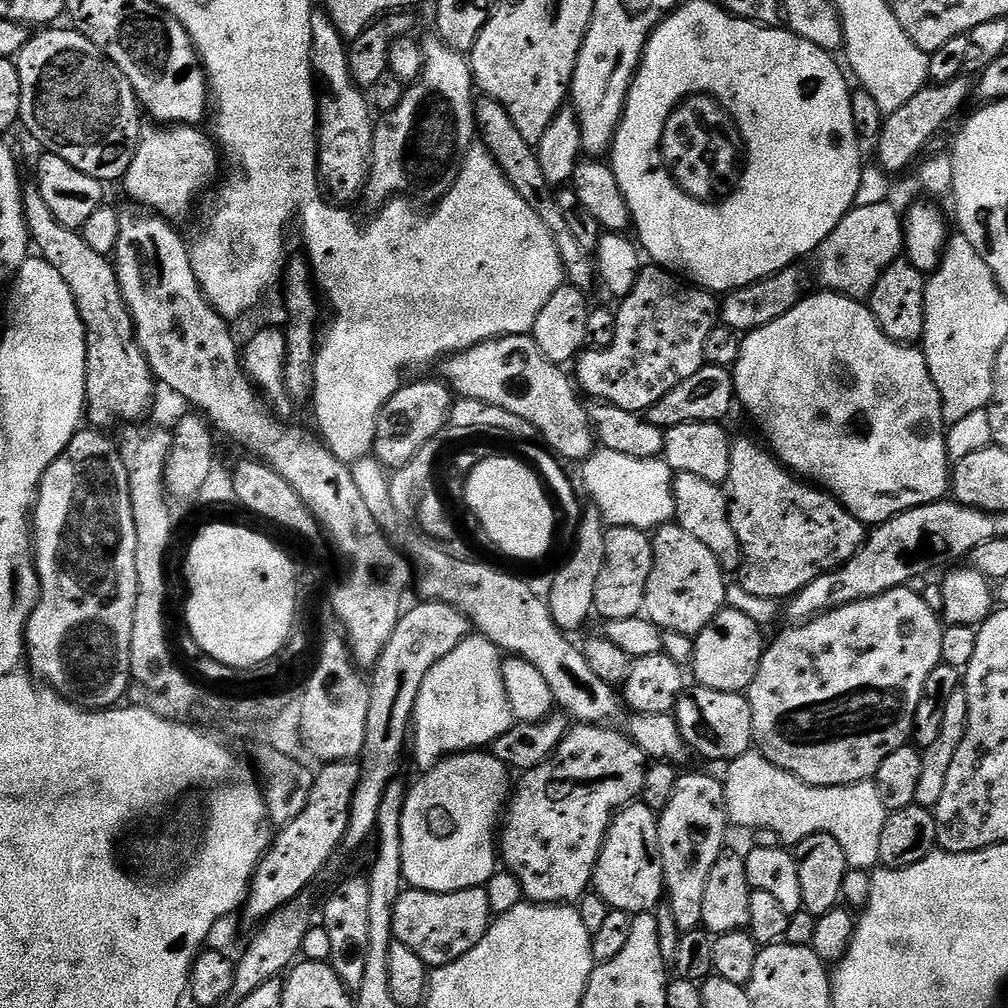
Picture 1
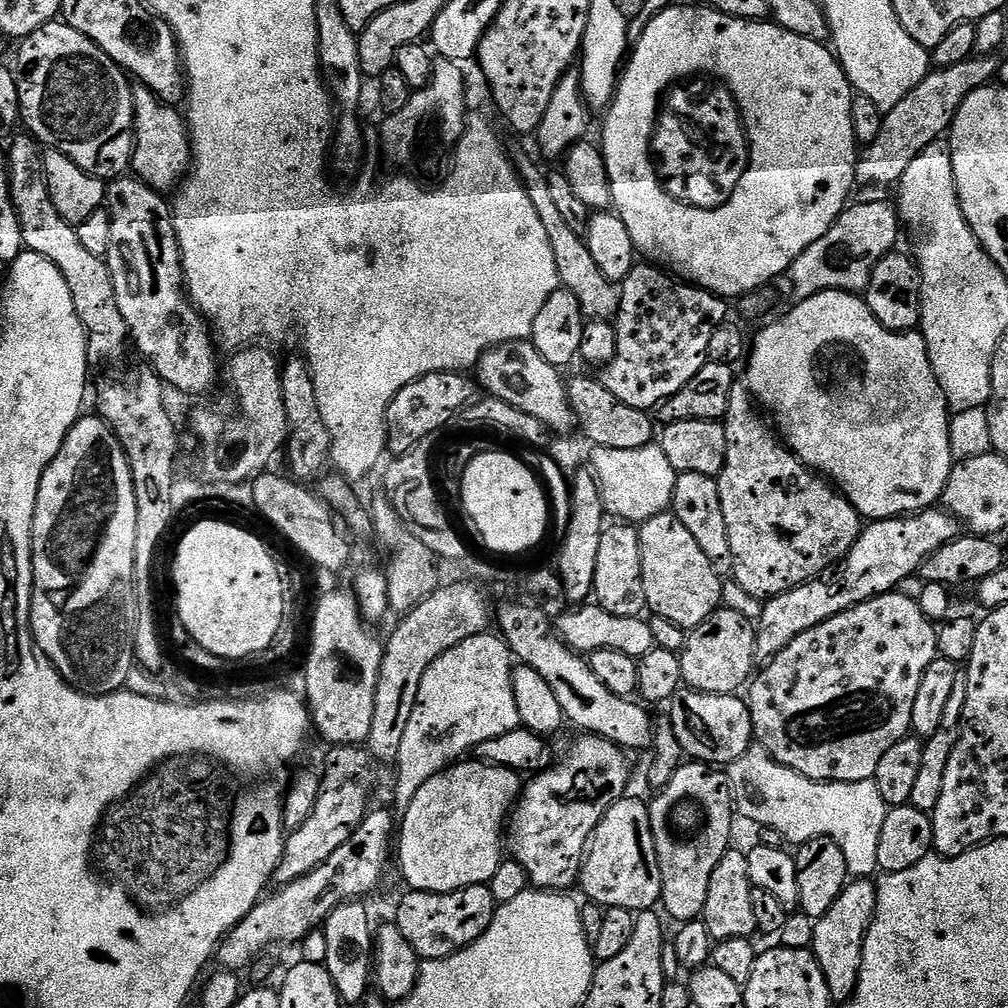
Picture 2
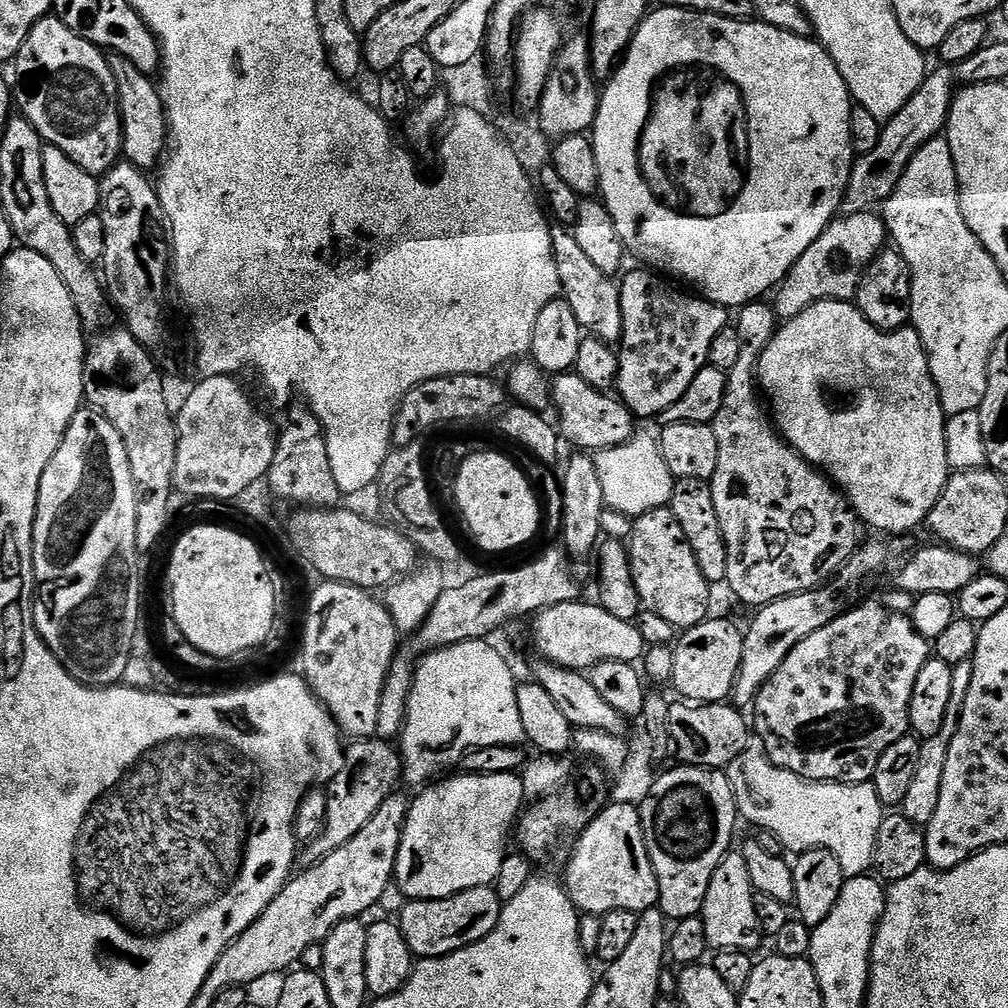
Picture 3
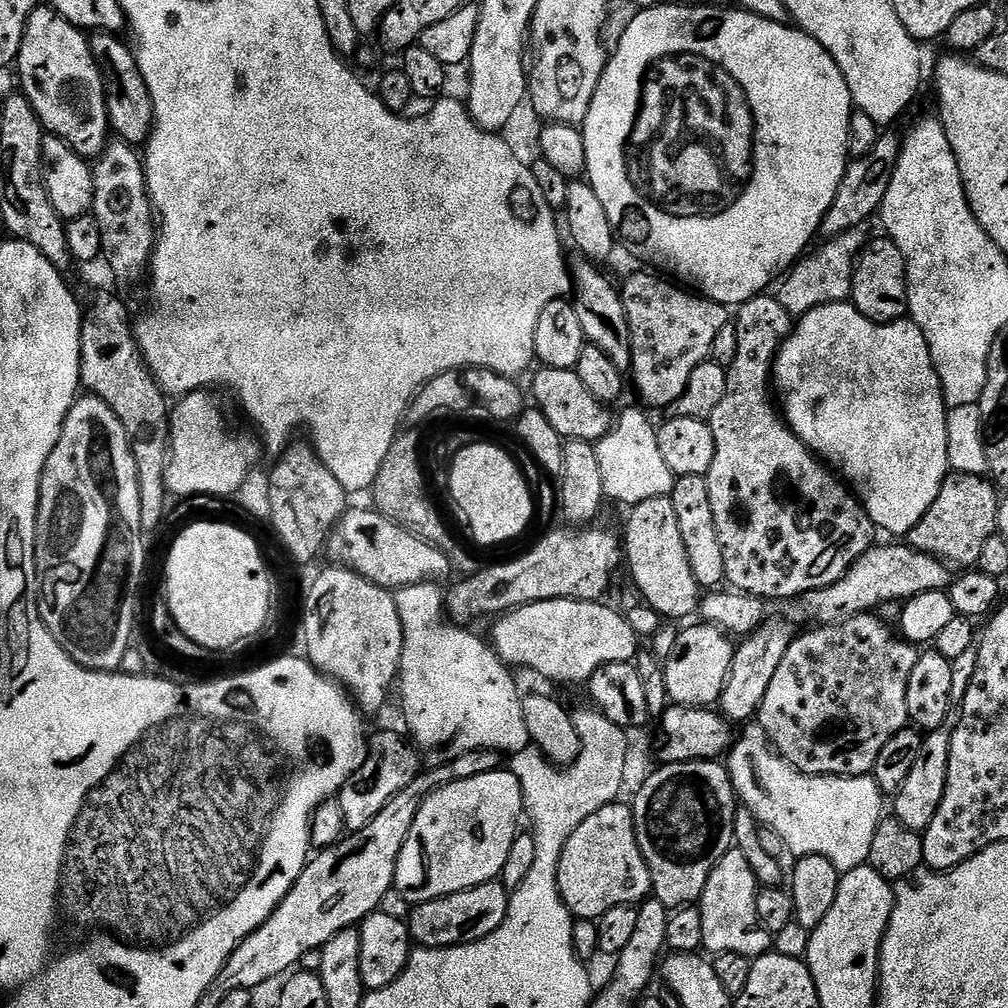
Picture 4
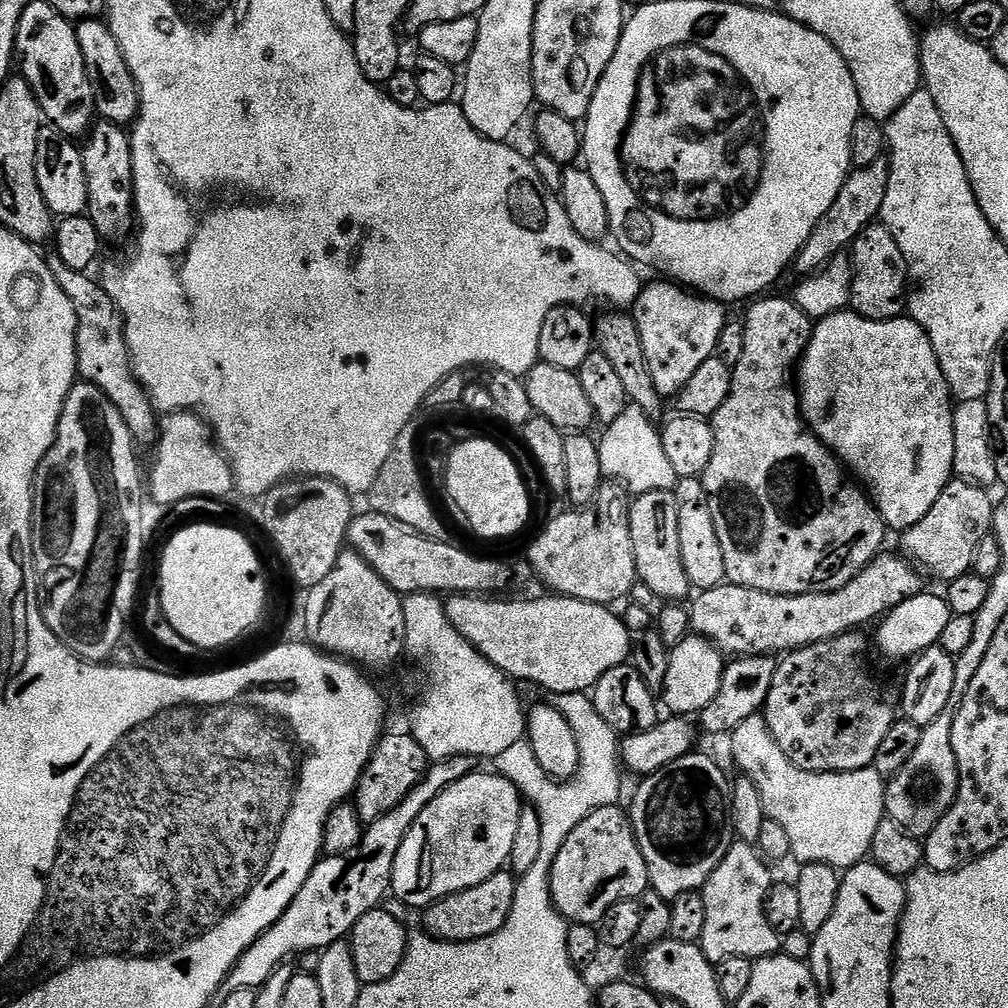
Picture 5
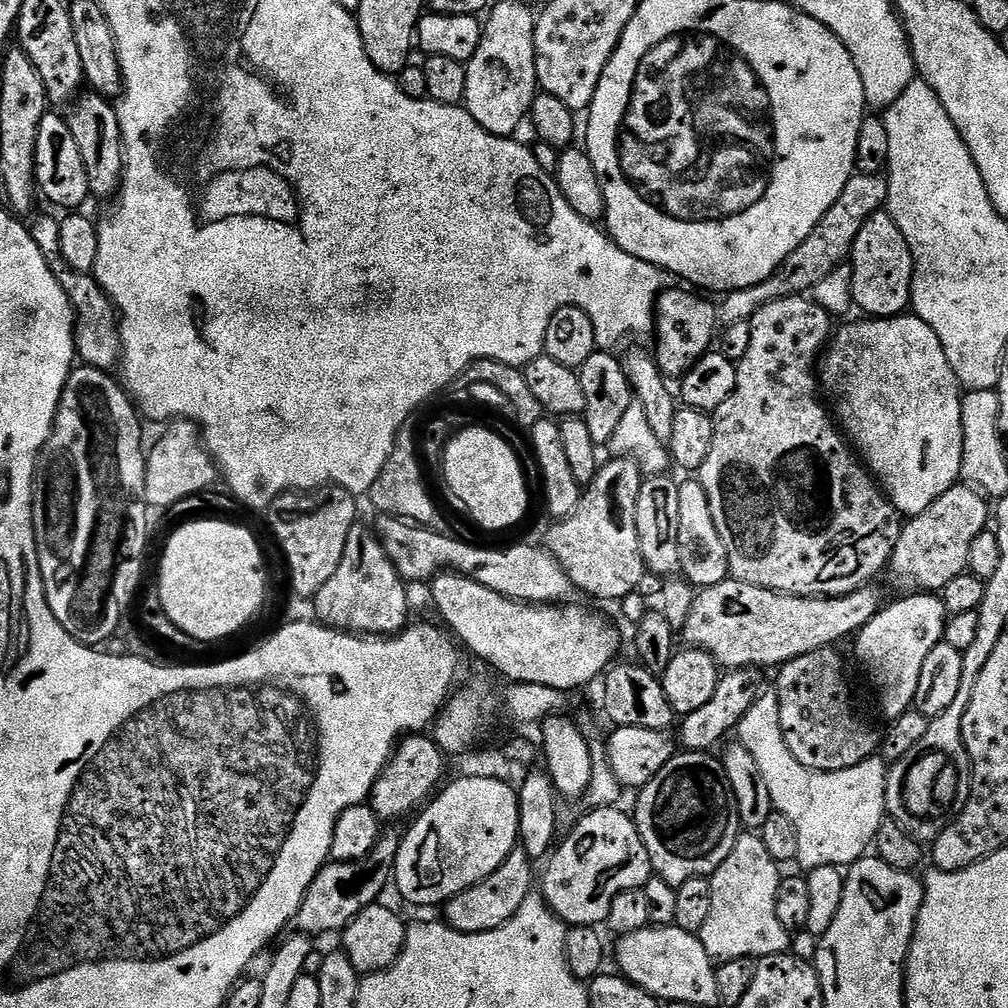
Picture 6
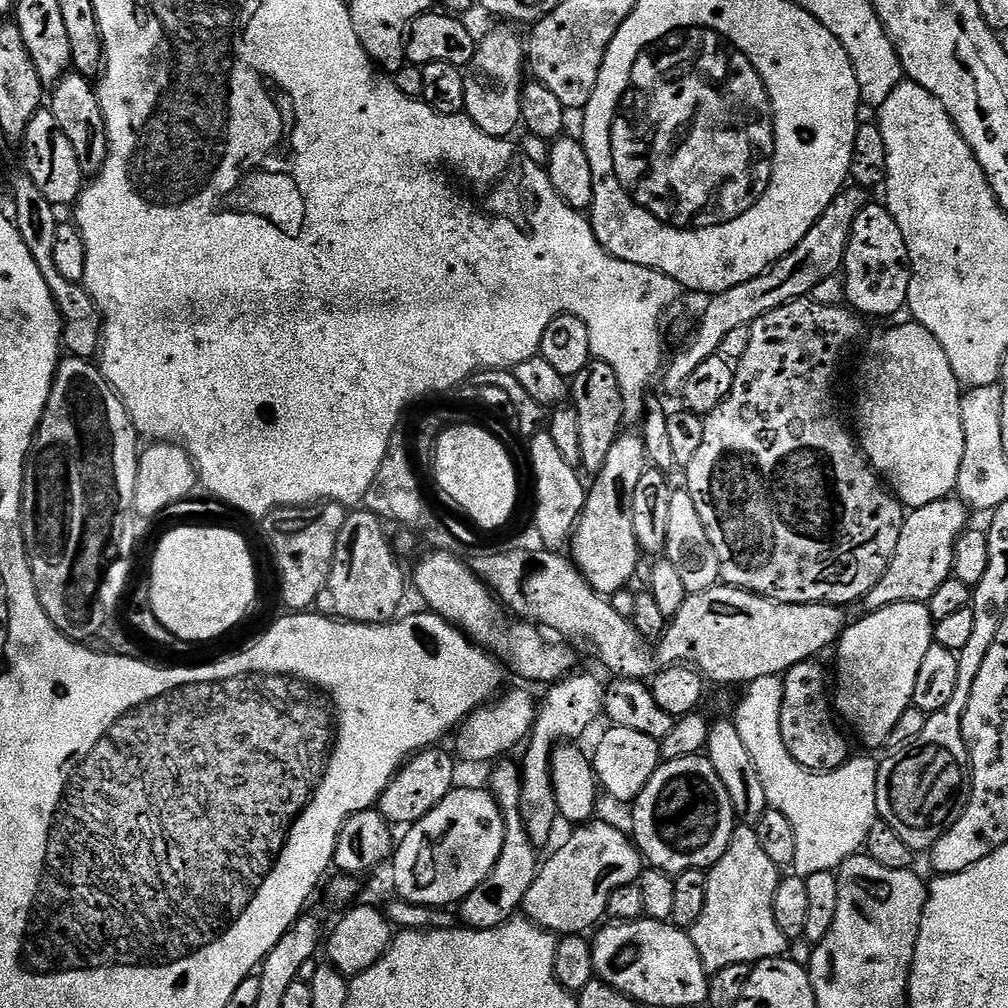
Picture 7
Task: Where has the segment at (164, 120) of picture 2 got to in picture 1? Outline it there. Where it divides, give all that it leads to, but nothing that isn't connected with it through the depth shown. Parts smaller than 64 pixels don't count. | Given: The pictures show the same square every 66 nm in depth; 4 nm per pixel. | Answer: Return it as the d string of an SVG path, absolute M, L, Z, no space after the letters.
M189 124L152 126L149 132L141 131L134 162L130 162L122 181L125 194L141 204L141 209L169 222L186 219L196 199L213 187L212 179L222 172L222 156L213 137L200 131L204 130Z

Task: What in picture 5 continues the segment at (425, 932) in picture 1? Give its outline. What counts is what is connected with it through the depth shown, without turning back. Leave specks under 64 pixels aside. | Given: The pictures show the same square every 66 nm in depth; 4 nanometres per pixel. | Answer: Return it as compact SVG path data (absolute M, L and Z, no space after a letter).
M511 871L495 872L486 882L461 892L450 894L446 898L428 905L423 913L427 935L438 940L477 940L494 934L494 930L502 930L506 918L510 918L510 910L514 906L517 877Z

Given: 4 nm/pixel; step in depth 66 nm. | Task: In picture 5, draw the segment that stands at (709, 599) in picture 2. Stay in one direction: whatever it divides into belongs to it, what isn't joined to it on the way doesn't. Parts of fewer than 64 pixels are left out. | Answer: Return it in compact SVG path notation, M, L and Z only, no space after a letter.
M671 491L637 495L631 501L628 517L639 583L649 588L661 601L683 601L683 596L690 592L690 585L680 558L675 495Z

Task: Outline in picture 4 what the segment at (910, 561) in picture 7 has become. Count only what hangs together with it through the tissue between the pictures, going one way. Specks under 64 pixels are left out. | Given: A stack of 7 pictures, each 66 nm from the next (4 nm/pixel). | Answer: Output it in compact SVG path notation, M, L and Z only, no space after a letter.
M952 472L944 479L944 485L942 490L938 490L938 498L934 498L934 502L930 506L930 510L926 510L926 514L918 522L918 526L914 526L911 532L908 533L906 540L911 544L913 548L919 550L919 552L925 552L931 556L936 556L939 560L947 562L949 565L955 566L955 564L964 564L960 566L968 566L973 563L974 558L979 557L980 552L983 550L984 543L987 542L991 536L997 535L998 525L1000 522L1000 501L1002 499L1001 493L998 491L995 483L987 475L975 476L974 474L962 474L961 472Z

